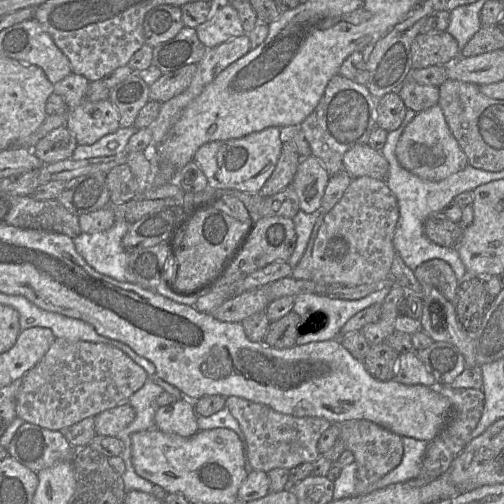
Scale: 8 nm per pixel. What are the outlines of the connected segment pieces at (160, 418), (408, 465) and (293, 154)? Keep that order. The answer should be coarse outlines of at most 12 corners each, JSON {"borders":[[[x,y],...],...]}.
{"borders":[[[190,400],[156,409],[154,427],[191,437],[198,430]],[[401,437],[401,463],[375,482],[376,490],[418,478],[429,442]],[[284,142],[276,167],[259,194],[273,196],[290,186],[301,159]]]}

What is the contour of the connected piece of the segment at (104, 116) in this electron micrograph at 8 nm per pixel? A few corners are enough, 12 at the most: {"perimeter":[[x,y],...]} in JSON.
{"perimeter":[[71,73],[54,84],[78,145],[120,128],[111,101],[87,99],[90,81]]}

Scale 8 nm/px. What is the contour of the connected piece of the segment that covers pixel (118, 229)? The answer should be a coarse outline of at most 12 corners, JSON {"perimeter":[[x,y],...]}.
{"perimeter":[[131,225],[81,233],[75,248],[97,272],[127,282]]}

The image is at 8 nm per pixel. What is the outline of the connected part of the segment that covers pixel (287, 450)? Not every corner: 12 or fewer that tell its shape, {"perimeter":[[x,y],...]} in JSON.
{"perimeter":[[226,398],[254,470],[313,463],[331,422]]}

